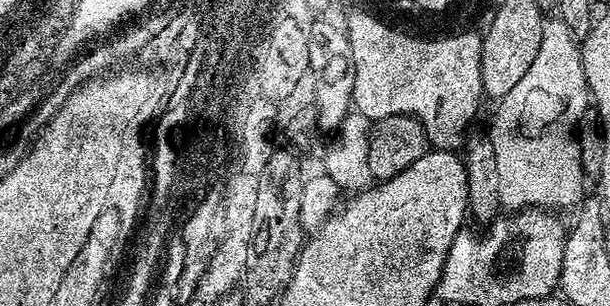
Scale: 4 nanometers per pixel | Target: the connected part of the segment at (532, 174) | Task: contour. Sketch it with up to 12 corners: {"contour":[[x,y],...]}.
{"contour":[[546,20],[496,102],[506,210],[581,205],[575,130],[590,101],[578,38]]}

